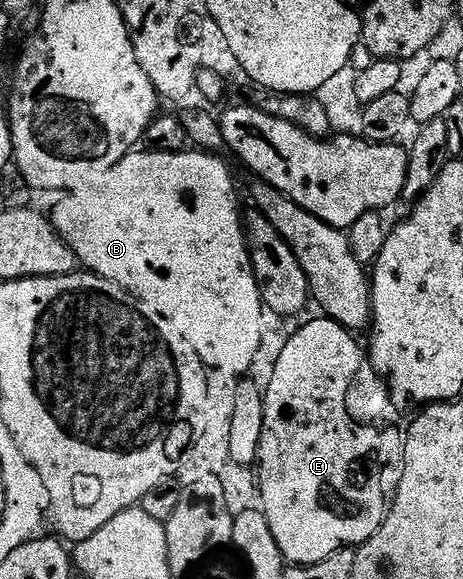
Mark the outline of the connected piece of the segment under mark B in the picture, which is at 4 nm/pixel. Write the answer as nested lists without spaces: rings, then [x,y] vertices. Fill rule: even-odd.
[[[152,148],[144,149],[138,149],[119,160],[114,167],[110,168],[113,174],[105,172],[105,178],[101,178],[101,182],[93,182],[89,190],[81,190],[81,194],[69,190],[62,197],[65,199],[54,208],[53,214],[51,213],[51,221],[56,226],[58,234],[75,251],[78,263],[86,271],[104,278],[106,283],[113,285],[114,282],[115,285],[122,286],[130,294],[128,295],[130,299],[135,298],[133,300],[139,303],[142,311],[148,312],[154,319],[161,318],[155,322],[155,326],[166,339],[182,338],[193,349],[190,351],[210,369],[219,368],[231,374],[241,374],[237,376],[248,375],[245,373],[252,368],[253,361],[261,350],[261,333],[265,330],[267,311],[261,300],[261,290],[257,286],[255,258],[251,253],[243,225],[243,209],[241,210],[240,204],[237,203],[237,186],[233,183],[233,174],[221,156],[213,152],[186,148],[177,154],[162,154]]]

